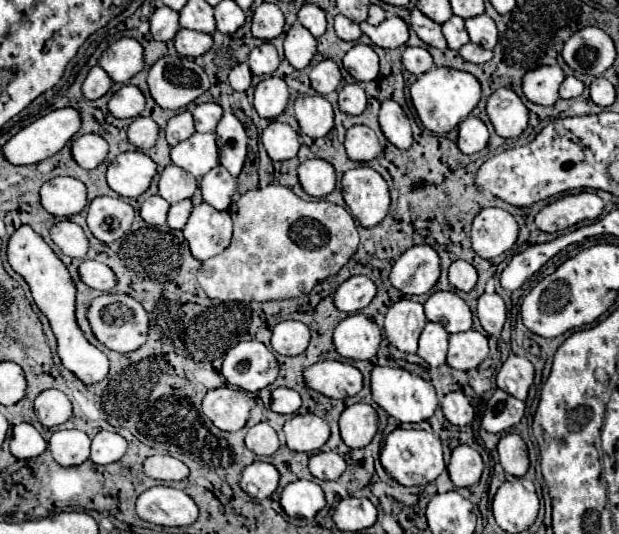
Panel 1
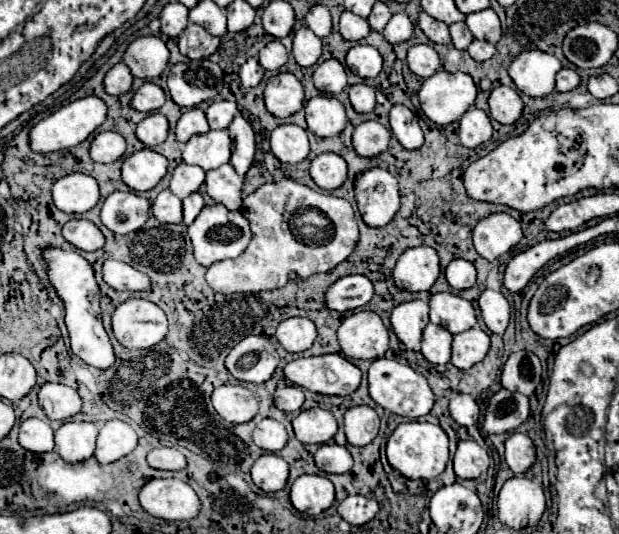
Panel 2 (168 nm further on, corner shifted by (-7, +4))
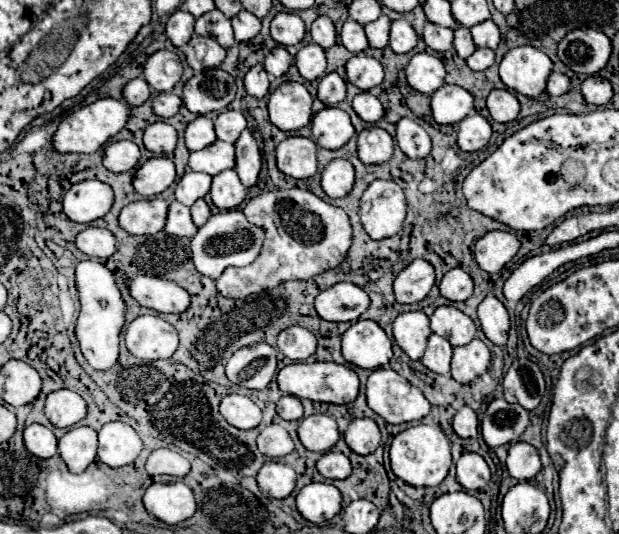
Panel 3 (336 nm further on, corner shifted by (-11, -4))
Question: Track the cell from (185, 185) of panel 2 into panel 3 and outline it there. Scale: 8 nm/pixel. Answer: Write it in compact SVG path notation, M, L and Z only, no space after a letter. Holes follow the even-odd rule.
M188 170L176 186L176 200L182 202L184 206L192 206L196 200L204 198L210 192L210 182L212 176Z

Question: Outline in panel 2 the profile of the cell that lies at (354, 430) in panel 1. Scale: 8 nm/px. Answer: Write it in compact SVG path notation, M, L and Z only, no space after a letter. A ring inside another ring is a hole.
M352 406L344 414L344 432L348 444L352 446L366 446L378 434L380 418L370 406Z

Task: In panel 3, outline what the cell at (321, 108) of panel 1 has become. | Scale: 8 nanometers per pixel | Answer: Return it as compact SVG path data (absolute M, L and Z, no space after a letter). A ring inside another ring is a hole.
M324 108L312 118L312 138L318 146L336 150L342 148L354 134L354 126L350 122L350 116L336 108Z

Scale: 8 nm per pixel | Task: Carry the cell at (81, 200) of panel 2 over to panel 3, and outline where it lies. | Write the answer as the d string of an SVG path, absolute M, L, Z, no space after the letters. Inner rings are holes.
M82 180L64 194L64 212L72 222L90 224L102 218L114 202L112 188L100 180Z

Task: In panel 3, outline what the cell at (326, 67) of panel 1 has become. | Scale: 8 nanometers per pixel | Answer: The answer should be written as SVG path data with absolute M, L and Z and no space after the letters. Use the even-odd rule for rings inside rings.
M330 72L318 82L318 98L324 106L336 106L346 98L346 80L338 72Z

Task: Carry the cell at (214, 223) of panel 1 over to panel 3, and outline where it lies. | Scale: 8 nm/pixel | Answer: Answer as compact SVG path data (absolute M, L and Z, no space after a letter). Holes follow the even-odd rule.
M224 210L208 218L208 222L192 238L192 260L202 276L218 278L230 266L248 266L260 254L264 232L250 224L242 210Z

